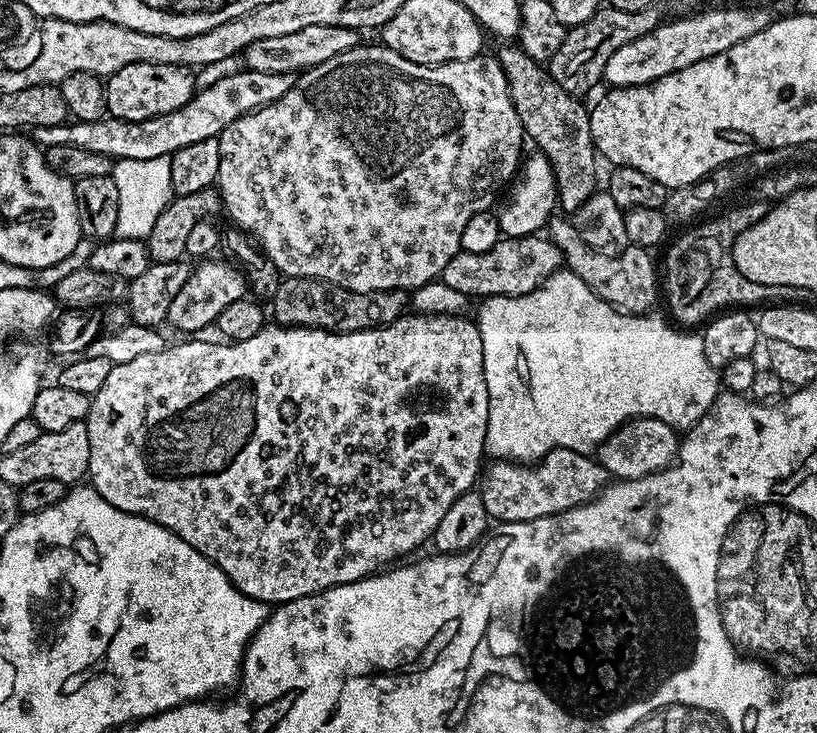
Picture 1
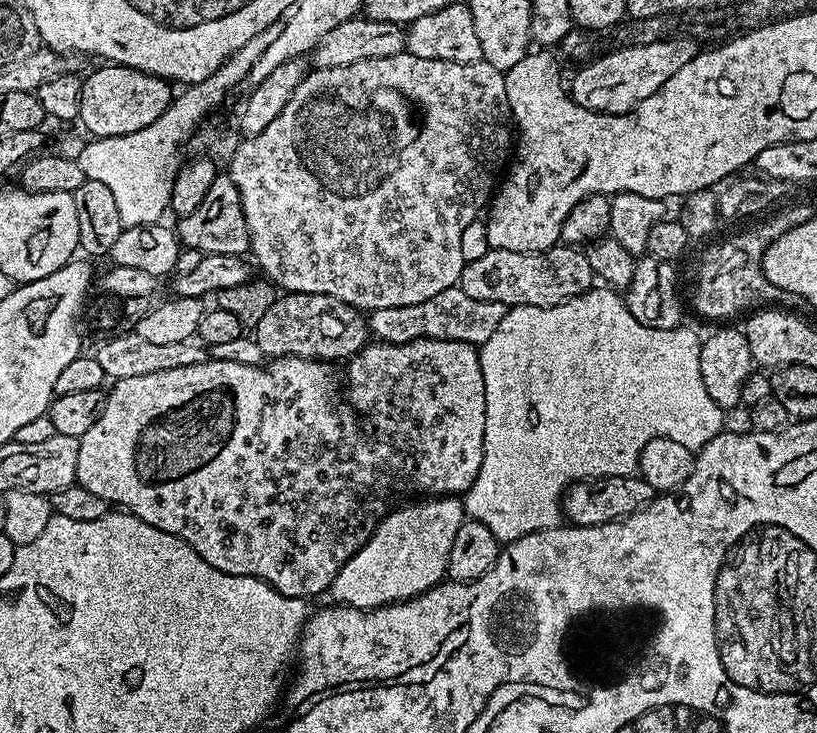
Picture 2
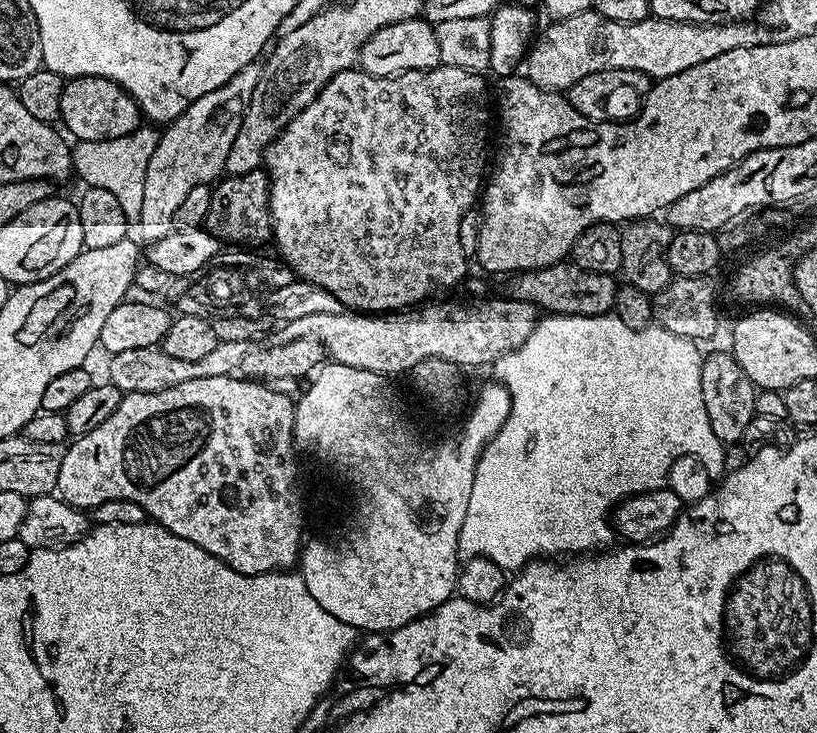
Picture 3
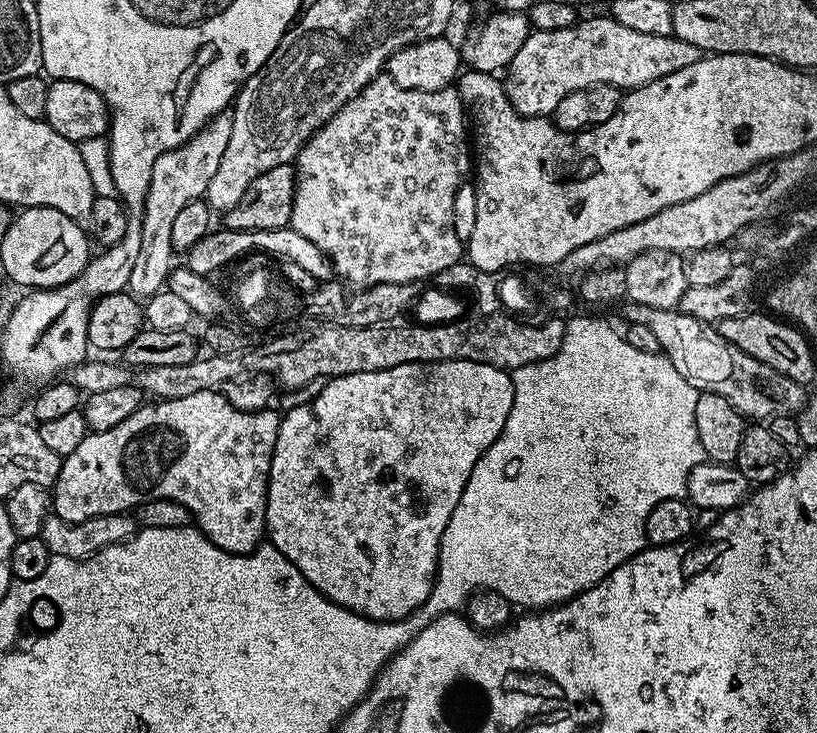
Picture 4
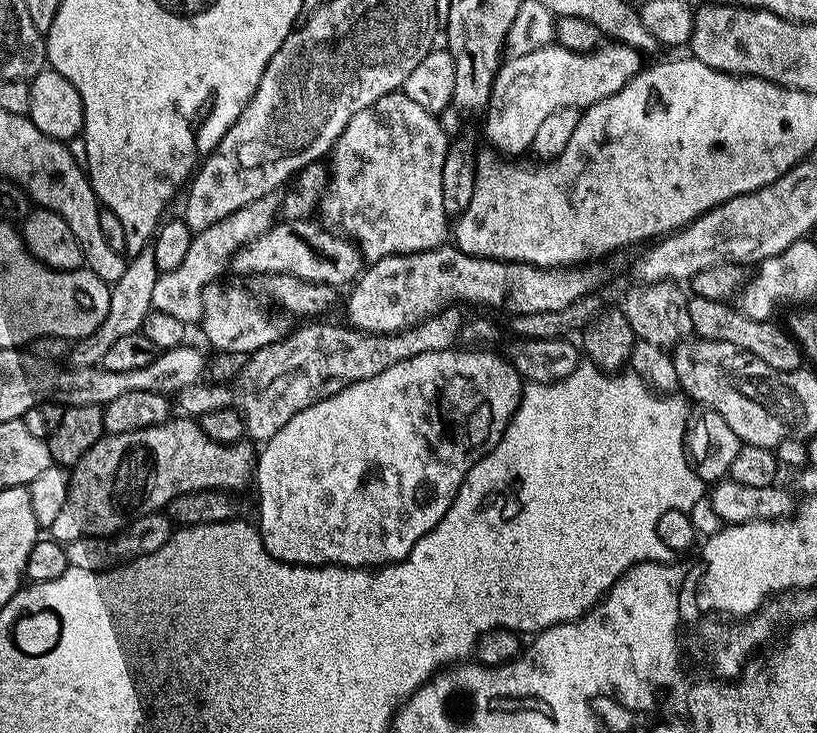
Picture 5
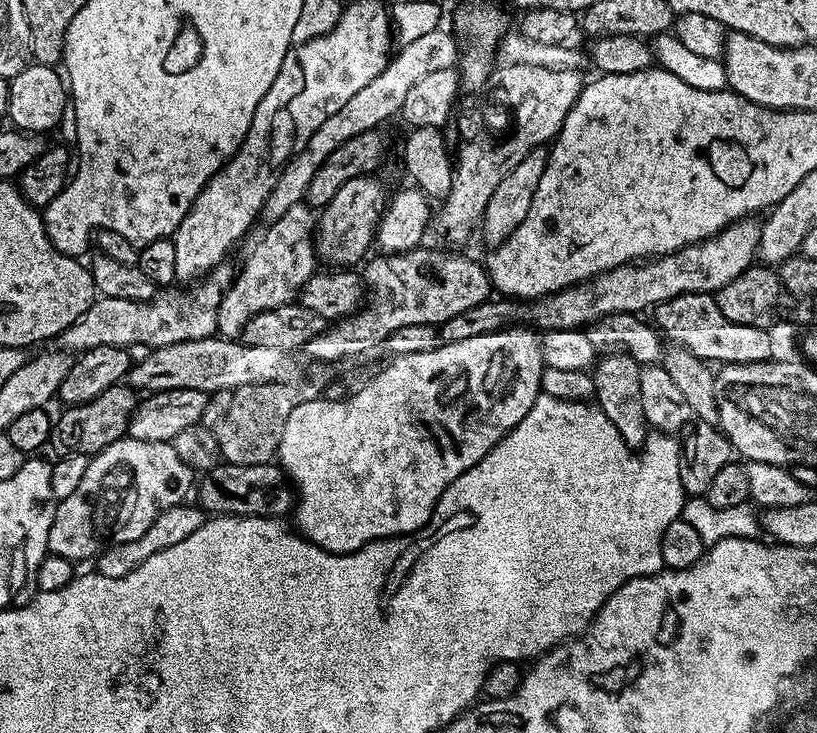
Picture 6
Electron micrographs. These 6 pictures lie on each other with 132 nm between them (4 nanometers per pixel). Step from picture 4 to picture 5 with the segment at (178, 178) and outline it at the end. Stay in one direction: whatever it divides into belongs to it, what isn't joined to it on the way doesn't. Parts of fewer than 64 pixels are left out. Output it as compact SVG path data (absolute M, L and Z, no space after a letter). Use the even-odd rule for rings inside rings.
M140 250L135 253L136 257L128 260L126 274L116 284L111 285L110 310L102 322L102 326L93 336L87 336L75 345L72 352L71 363L77 368L90 368L99 365L100 360L118 342L118 338L126 338L126 334L134 334L141 331L143 320L146 319L152 307L152 295L154 284L158 275L156 270L156 256L150 250Z

